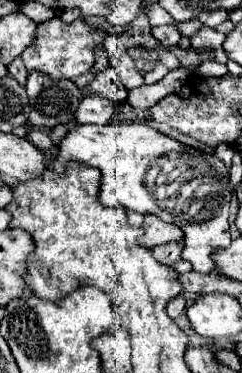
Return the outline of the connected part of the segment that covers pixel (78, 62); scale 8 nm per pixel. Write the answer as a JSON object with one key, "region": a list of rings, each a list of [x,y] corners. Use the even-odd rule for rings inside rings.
{"region":[[[51,18],[38,25],[34,43],[22,52],[21,58],[24,65],[27,66],[27,70],[45,72],[51,78],[73,80],[75,76],[91,70],[91,66],[95,62],[93,48],[103,46],[103,38],[105,38],[105,32],[99,32],[81,20],[65,24],[59,18]],[[67,38],[69,38],[69,42],[67,42]]]}

